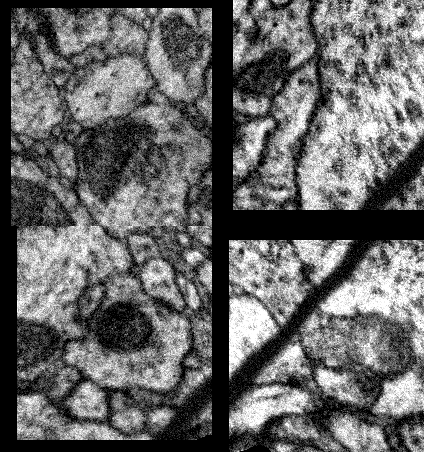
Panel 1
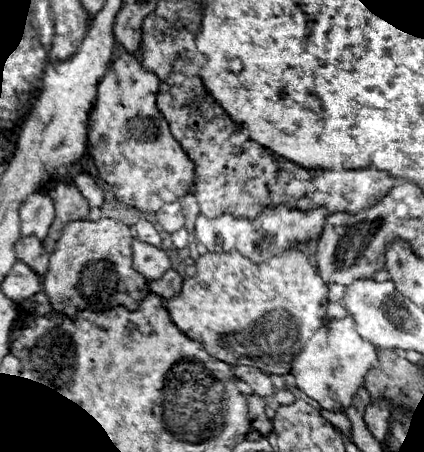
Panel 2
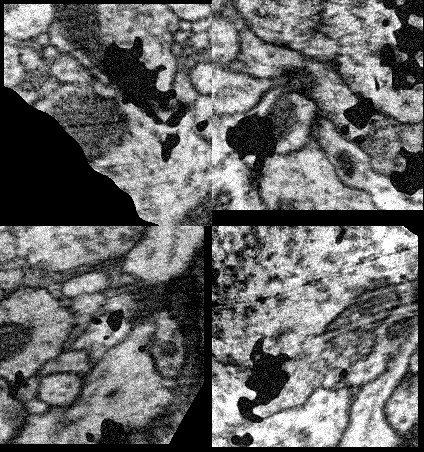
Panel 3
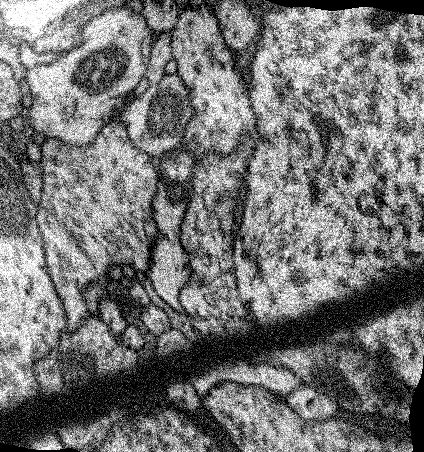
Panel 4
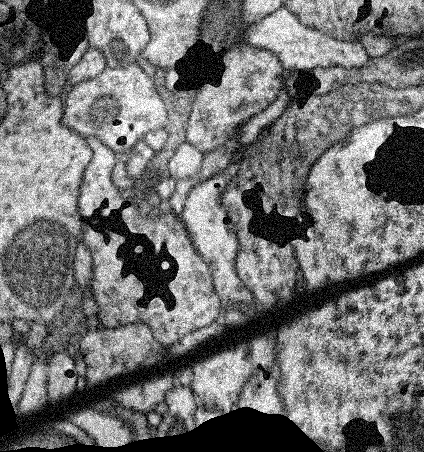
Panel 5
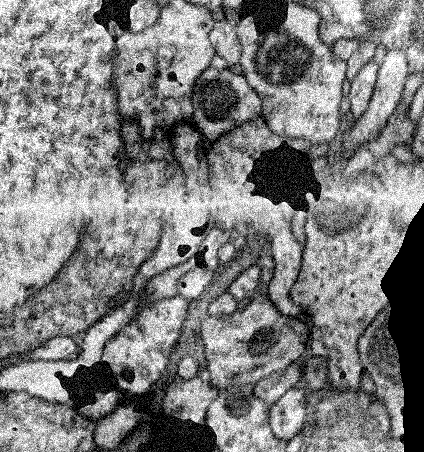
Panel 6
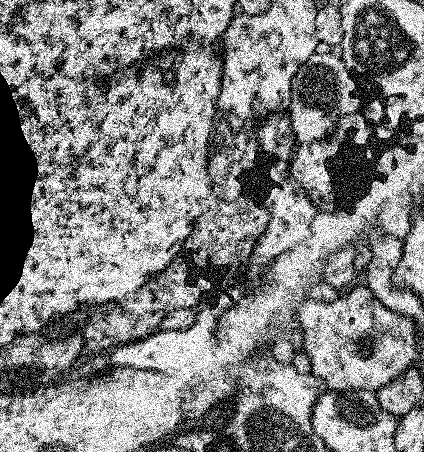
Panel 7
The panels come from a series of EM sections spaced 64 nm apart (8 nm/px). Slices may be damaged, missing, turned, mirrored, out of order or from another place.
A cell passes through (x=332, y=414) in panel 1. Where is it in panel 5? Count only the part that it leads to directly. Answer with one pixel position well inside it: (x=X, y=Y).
(x=376, y=44)

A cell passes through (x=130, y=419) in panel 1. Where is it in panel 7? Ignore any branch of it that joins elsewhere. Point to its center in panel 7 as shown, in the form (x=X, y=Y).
(x=397, y=399)

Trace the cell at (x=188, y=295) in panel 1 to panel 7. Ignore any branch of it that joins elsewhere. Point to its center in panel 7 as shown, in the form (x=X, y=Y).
(x=324, y=292)

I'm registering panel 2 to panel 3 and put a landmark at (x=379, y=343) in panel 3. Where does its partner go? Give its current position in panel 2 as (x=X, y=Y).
(x=143, y=7)

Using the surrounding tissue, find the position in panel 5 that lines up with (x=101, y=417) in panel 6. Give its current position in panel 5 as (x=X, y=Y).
(x=277, y=14)

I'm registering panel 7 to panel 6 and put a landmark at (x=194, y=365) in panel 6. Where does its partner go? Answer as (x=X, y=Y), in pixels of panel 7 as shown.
(x=292, y=351)

